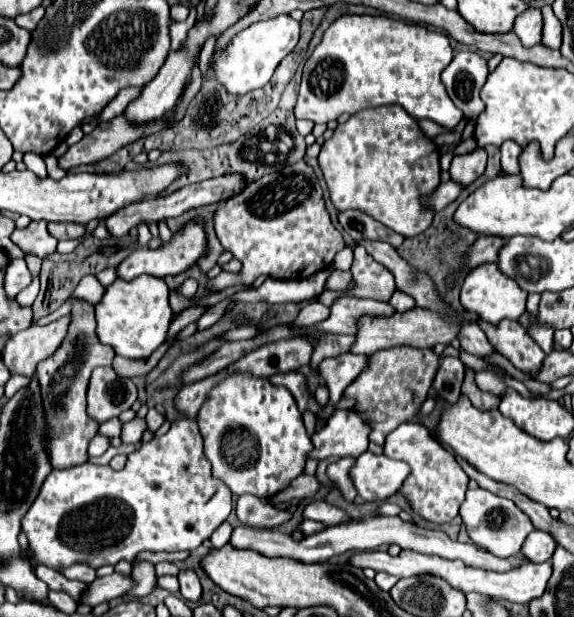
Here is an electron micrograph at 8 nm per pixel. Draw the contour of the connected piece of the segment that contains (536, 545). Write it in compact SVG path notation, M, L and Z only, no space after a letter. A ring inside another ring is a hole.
M533 530L529 534L529 538L525 540L525 546L521 548L521 556L529 562L535 562L535 564L541 564L541 562L547 562L555 552L555 542L551 538L551 534L547 532L541 532L541 530Z

